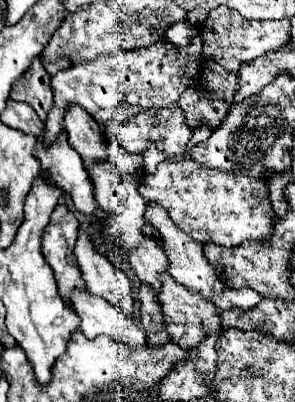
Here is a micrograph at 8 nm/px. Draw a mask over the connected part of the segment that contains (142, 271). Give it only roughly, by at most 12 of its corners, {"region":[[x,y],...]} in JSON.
{"region":[[145,237],[131,251],[135,275],[153,293],[161,293],[159,277],[169,259],[157,241]]}

